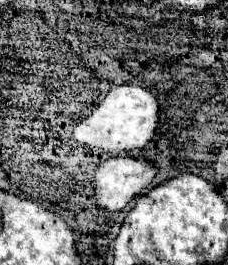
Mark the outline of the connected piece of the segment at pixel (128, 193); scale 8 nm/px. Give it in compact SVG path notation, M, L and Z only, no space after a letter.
M109 158L95 168L93 198L101 208L119 212L133 196L141 194L143 188L153 182L155 172L155 166L145 158Z

